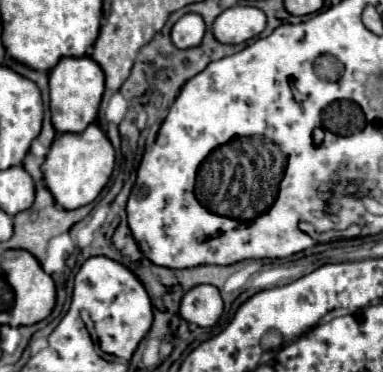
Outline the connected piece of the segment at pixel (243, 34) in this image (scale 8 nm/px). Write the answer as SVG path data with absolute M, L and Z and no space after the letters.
M231 7L213 23L213 35L219 43L235 45L257 37L265 29L265 13L257 7Z

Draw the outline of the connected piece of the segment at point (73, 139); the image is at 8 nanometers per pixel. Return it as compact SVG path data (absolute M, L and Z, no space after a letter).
M91 123L81 133L59 133L41 169L45 175L45 185L53 193L55 201L63 209L77 209L91 203L103 191L113 173L113 167L115 167L113 145L109 143L101 127L97 123Z

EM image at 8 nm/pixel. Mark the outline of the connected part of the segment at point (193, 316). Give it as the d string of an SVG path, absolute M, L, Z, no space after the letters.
M195 285L183 296L179 314L189 323L211 327L223 313L223 301L217 287Z

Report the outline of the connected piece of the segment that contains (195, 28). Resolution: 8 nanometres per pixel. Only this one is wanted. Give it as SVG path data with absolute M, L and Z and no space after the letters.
M187 13L171 29L171 39L179 49L189 49L201 43L205 33L205 23L201 15Z

